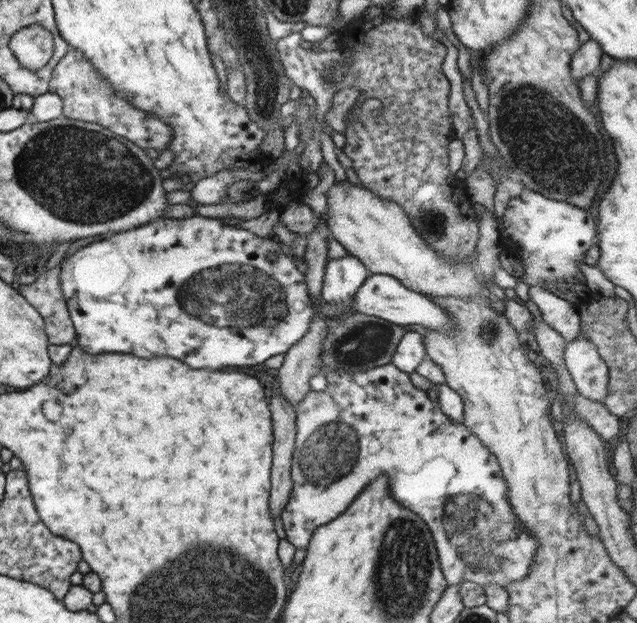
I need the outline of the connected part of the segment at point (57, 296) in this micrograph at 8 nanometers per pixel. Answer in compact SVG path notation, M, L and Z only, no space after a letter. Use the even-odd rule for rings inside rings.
M60 262L36 277L33 283L22 285L18 292L43 316L49 340L53 344L73 344L76 329L60 286L61 270Z

